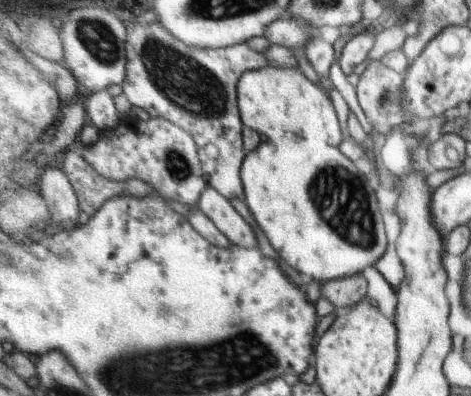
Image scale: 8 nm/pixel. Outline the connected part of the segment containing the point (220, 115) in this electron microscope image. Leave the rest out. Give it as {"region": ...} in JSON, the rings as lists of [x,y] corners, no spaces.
{"region":[[[158,22],[148,25],[136,25],[134,31],[126,34],[125,41],[125,85],[122,90],[131,105],[144,109],[151,118],[169,119],[170,123],[189,132],[194,139],[207,185],[215,189],[227,200],[237,197],[244,199],[244,190],[240,179],[240,168],[243,162],[244,146],[242,141],[243,121],[240,120],[237,107],[237,81],[245,71],[266,67],[264,53],[250,49],[245,42],[220,49],[200,49],[178,41]]]}

